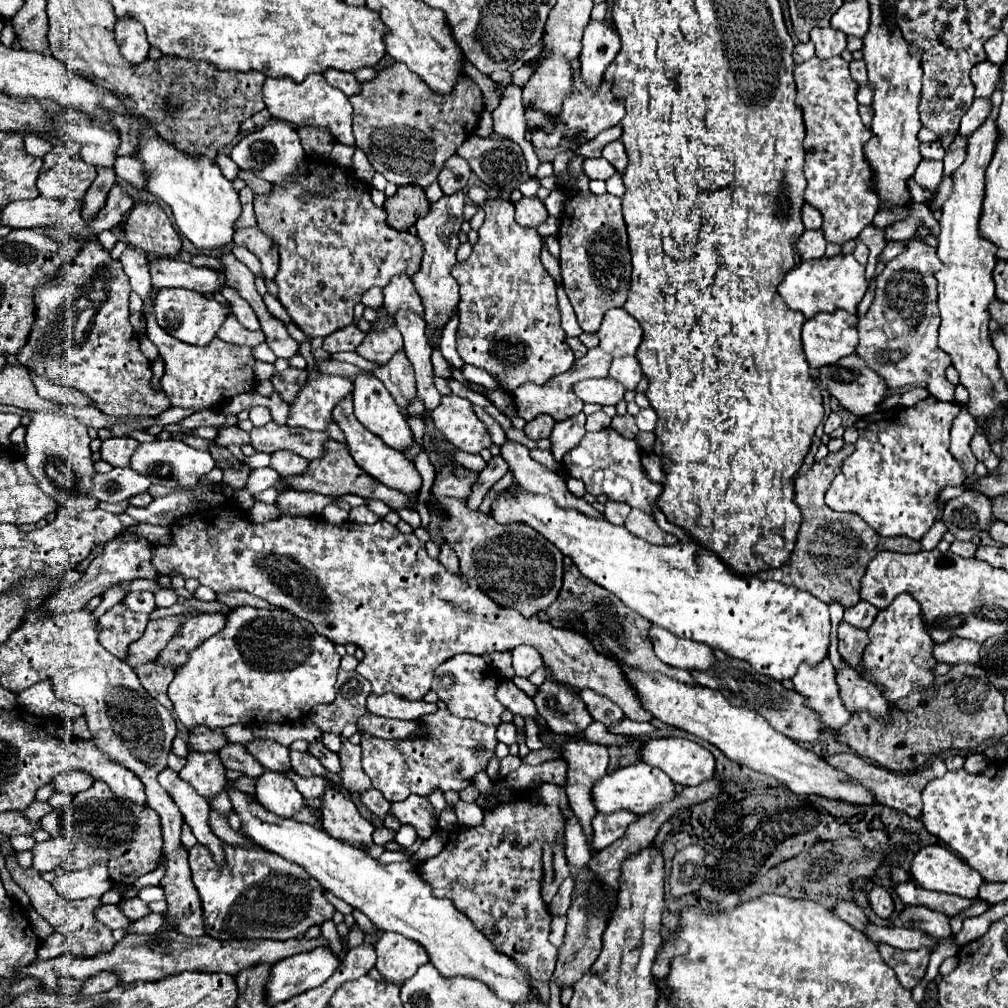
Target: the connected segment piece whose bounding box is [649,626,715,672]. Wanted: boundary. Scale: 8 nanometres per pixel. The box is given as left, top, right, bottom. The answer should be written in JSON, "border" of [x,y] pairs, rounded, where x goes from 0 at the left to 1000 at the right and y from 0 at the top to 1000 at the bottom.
{"border":[[[646,621],[644,631],[648,637],[650,649],[664,661],[701,667],[701,663],[705,663],[705,659],[709,657],[707,643],[689,639],[688,635],[682,635],[682,633],[674,633],[654,621]]]}

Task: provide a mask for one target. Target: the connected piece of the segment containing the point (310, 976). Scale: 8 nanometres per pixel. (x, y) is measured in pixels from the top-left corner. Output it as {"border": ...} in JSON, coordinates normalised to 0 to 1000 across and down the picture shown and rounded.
{"border":[[[322,938],[279,952],[269,958],[269,966],[263,976],[263,994],[273,998],[303,982],[314,980],[334,962],[334,958],[334,948]]]}

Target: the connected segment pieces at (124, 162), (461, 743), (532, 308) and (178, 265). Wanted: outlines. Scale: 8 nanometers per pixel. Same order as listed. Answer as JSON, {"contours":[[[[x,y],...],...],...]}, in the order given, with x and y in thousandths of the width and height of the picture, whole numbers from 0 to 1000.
{"contours":[[[[118,155],[118,157],[114,159],[112,169],[114,169],[114,173],[116,173],[118,179],[130,181],[132,185],[138,185],[138,187],[144,187],[142,167],[140,167],[140,163],[136,163],[136,159],[132,159],[130,155]]],[[[434,704],[418,716],[426,722],[426,728],[420,732],[380,734],[368,728],[358,730],[360,764],[368,772],[370,782],[376,784],[386,796],[402,794],[406,788],[426,790],[432,780],[439,786],[459,784],[469,776],[473,766],[483,762],[483,756],[491,746],[491,720],[475,718],[471,714],[457,714],[443,704]]],[[[483,198],[479,208],[481,220],[475,226],[475,240],[469,244],[469,252],[461,262],[453,262],[447,268],[457,286],[457,321],[453,327],[453,349],[461,361],[483,367],[491,377],[495,377],[497,385],[509,389],[513,383],[521,379],[539,381],[547,373],[564,367],[570,359],[570,353],[564,341],[561,339],[561,329],[557,325],[551,278],[537,264],[535,258],[539,236],[531,226],[519,226],[511,220],[509,202],[505,198]]],[[[176,256],[170,258],[154,258],[154,262],[148,262],[152,286],[188,286],[199,292],[211,292],[215,290],[225,278],[221,274],[215,274],[207,266],[195,266],[188,260],[180,260]]]]}

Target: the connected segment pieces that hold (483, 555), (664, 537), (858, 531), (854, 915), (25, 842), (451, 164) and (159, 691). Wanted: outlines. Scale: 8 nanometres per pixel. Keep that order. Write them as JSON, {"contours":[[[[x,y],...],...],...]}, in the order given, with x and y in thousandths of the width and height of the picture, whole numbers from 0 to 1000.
{"contours":[[[[453,458],[441,460],[434,466],[432,478],[428,484],[428,492],[430,492],[432,500],[439,506],[438,532],[441,536],[441,540],[445,540],[451,546],[451,550],[455,552],[457,567],[463,573],[471,575],[475,579],[475,585],[479,585],[483,591],[487,591],[487,595],[491,595],[493,599],[499,599],[499,603],[511,603],[513,607],[517,607],[523,613],[533,611],[533,607],[541,605],[545,599],[551,597],[551,593],[557,585],[559,550],[545,536],[535,532],[535,528],[531,528],[525,520],[501,520],[499,522],[499,520],[489,518],[491,514],[487,512],[487,508],[479,510],[477,506],[465,506],[463,496],[467,492],[469,482],[473,480],[473,474],[475,474],[473,468],[463,466]]],[[[628,506],[628,508],[622,512],[620,524],[622,524],[626,530],[630,530],[630,532],[646,538],[646,540],[654,540],[654,542],[656,542],[656,540],[670,540],[670,538],[672,538],[672,534],[670,534],[668,530],[660,530],[660,528],[652,522],[652,518],[648,516],[648,512],[644,512],[644,510],[640,510],[640,508],[634,508],[634,506]]],[[[838,440],[832,448],[822,448],[814,458],[809,458],[805,466],[797,472],[789,472],[789,500],[793,502],[797,510],[797,518],[793,524],[791,540],[775,563],[767,565],[755,565],[751,571],[755,575],[769,575],[781,581],[789,581],[793,585],[799,585],[807,591],[811,591],[816,597],[822,597],[824,593],[830,593],[838,599],[838,603],[844,603],[852,597],[852,579],[856,573],[856,567],[860,560],[876,546],[888,546],[888,548],[912,548],[914,542],[910,536],[904,536],[900,532],[890,534],[874,534],[866,524],[858,520],[856,514],[850,510],[838,510],[824,506],[816,492],[820,484],[824,482],[824,474],[832,470],[832,460],[846,448],[844,440]]],[[[832,893],[832,895],[828,897],[826,905],[828,905],[834,913],[838,913],[840,917],[844,917],[844,919],[850,921],[850,923],[856,923],[858,917],[862,915],[862,911],[858,909],[858,905],[856,905],[848,895],[844,895],[844,893]]],[[[19,827],[19,829],[11,829],[11,839],[15,845],[21,845],[21,843],[31,843],[35,837],[35,833],[27,827]]],[[[451,153],[443,159],[443,163],[441,163],[439,171],[436,173],[434,181],[438,183],[441,192],[451,192],[451,190],[455,190],[463,185],[465,175],[467,175],[467,167],[465,167],[463,159],[459,159]]],[[[162,663],[162,673],[138,673],[140,675],[140,679],[144,681],[144,685],[156,694],[156,696],[160,696],[166,704],[172,704],[172,700],[170,700],[170,694],[168,694],[168,690],[166,690],[166,683],[168,683],[168,677],[172,675],[172,665],[168,663]]]]}

